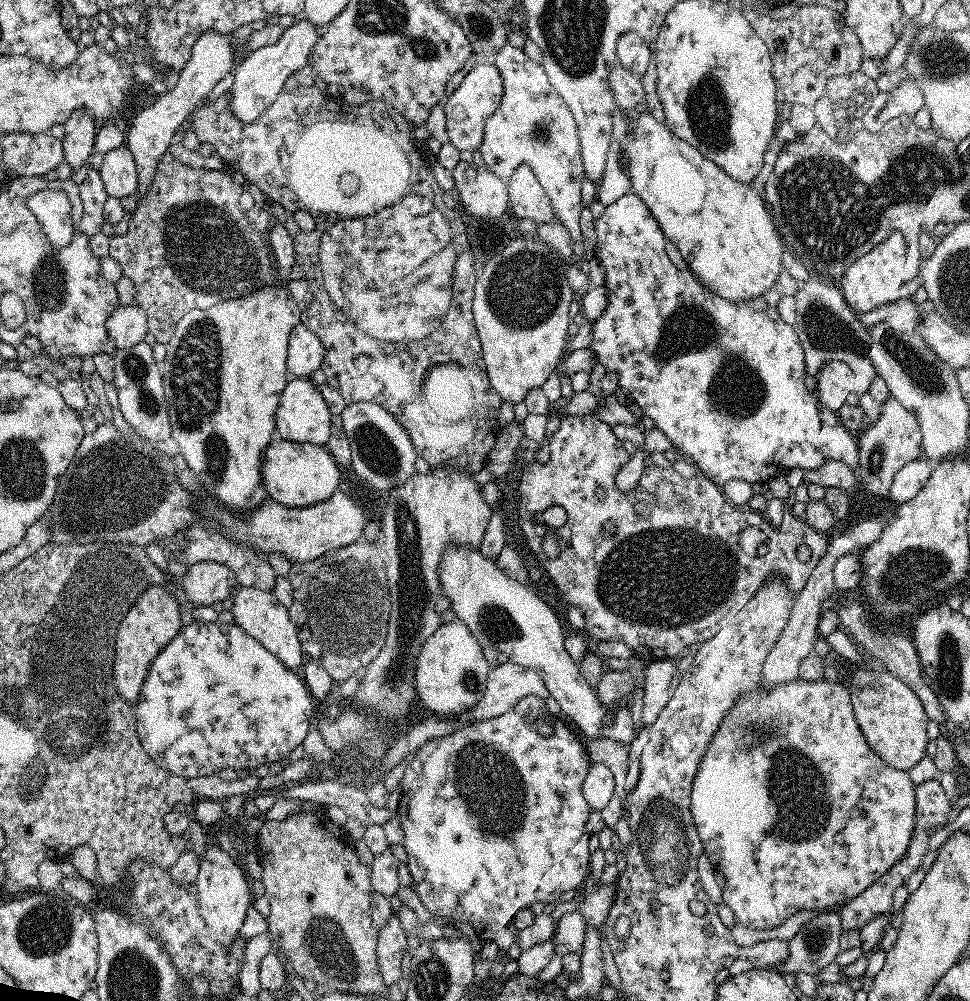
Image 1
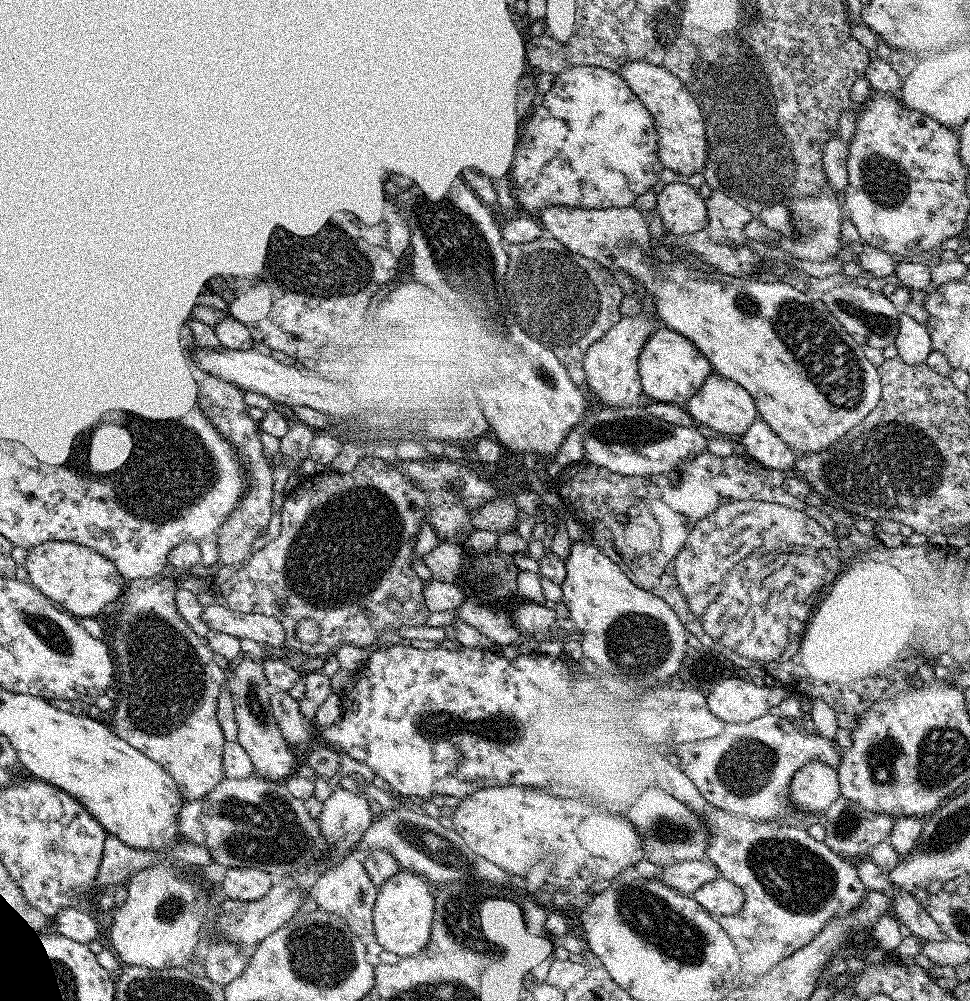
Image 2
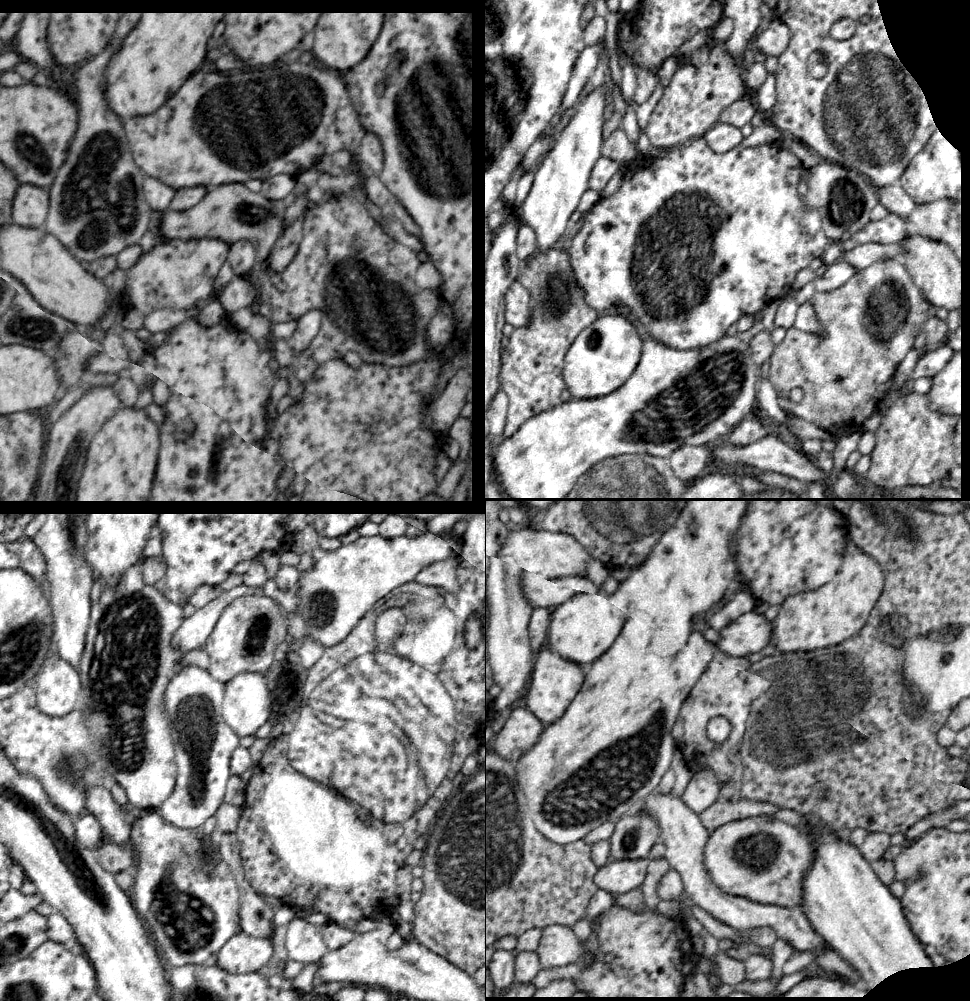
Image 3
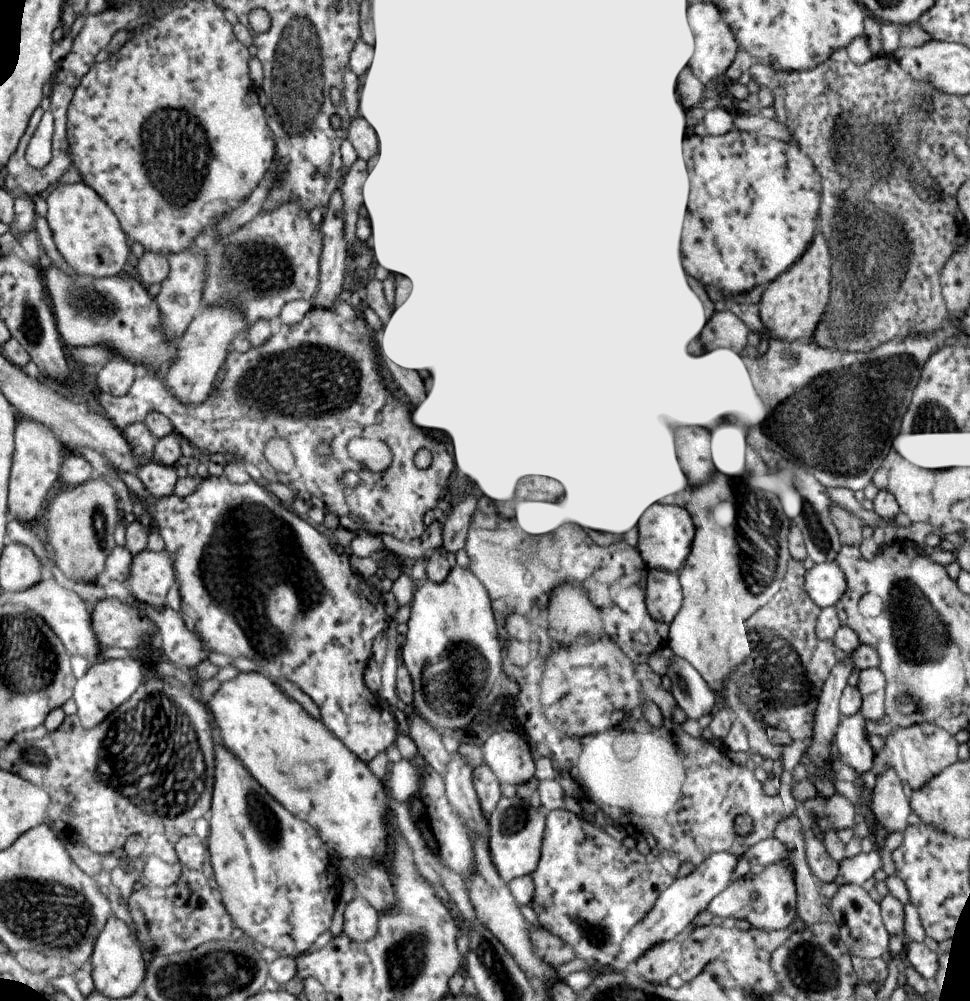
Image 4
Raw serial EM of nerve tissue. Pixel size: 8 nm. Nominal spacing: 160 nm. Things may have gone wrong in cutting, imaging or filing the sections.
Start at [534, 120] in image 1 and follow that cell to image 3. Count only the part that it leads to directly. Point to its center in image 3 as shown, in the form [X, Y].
[204, 742]

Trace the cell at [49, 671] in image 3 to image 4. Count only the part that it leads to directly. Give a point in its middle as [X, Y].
[361, 921]

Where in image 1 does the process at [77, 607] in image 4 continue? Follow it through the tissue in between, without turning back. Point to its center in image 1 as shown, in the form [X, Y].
[955, 350]

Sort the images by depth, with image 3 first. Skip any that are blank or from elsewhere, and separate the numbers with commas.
3, 2, 1, 4

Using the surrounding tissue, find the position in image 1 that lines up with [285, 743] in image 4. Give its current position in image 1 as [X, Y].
[697, 220]

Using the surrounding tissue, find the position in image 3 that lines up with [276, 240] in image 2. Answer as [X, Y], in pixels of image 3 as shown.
[682, 226]

